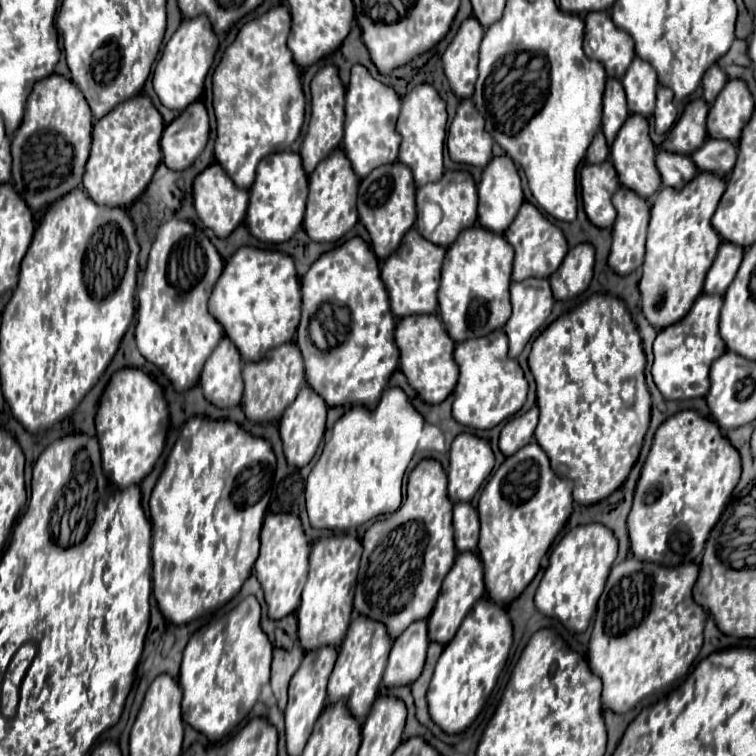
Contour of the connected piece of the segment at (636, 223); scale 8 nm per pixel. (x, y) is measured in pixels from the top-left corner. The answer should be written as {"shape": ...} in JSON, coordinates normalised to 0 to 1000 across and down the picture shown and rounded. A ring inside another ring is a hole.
{"shape":[[[821,246],[811,257],[811,272],[816,278],[816,288],[813,288],[813,296],[811,296],[811,323],[808,323],[808,336],[806,336],[806,352],[816,362],[824,365],[824,362],[832,362],[843,352],[851,349],[853,312],[856,312],[856,296],[858,296],[858,270],[843,254]]]}

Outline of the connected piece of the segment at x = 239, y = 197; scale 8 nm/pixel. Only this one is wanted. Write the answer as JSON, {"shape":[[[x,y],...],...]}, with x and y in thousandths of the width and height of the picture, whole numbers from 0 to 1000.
{"shape":[[[282,214],[255,241],[255,270],[266,294],[276,299],[290,315],[298,315],[321,294],[321,283],[327,280],[327,251],[313,249],[298,225]]]}

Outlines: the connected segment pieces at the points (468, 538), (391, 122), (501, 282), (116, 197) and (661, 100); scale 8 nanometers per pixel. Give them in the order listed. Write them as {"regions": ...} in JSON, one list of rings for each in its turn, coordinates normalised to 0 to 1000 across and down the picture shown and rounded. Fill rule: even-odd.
{"regions":[[[[604,664],[599,672],[599,701],[604,728],[628,730],[634,714],[634,683],[620,664]]],[[[478,85],[464,90],[464,106],[456,127],[456,180],[454,198],[467,217],[470,230],[483,235],[496,220],[525,214],[525,198],[530,180],[522,172],[522,161],[528,153],[528,127],[520,116],[496,106],[488,93]]],[[[639,299],[618,302],[591,328],[581,376],[581,418],[591,431],[591,442],[602,452],[634,447],[649,437],[665,434],[676,418],[673,373],[676,373],[679,331],[665,310],[655,310]]],[[[181,124],[155,138],[144,151],[131,156],[123,167],[120,206],[110,230],[112,254],[139,272],[168,275],[200,241],[205,222],[213,214],[213,175],[218,164],[200,130]]],[[[869,114],[869,140],[866,140],[866,172],[872,177],[882,175],[896,159],[896,143],[890,138],[890,124],[882,114]]]]}

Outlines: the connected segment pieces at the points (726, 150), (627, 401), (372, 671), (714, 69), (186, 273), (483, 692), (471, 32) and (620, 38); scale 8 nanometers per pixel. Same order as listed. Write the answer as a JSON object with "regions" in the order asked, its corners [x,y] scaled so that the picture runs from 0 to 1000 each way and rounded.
{"regions":[[[[935,183],[919,204],[914,204],[917,214],[925,225],[948,228],[951,233],[962,233],[967,228],[967,220],[975,209],[975,190],[967,185],[951,185],[951,183]]],[[[784,389],[771,402],[742,415],[705,450],[700,487],[710,505],[713,561],[708,566],[708,582],[726,603],[731,624],[761,638],[758,659],[766,667],[776,669],[803,659],[827,638],[845,606],[861,550],[848,444],[827,399],[808,389]]],[[[472,815],[470,820],[464,820],[456,847],[448,854],[448,870],[435,894],[433,929],[440,931],[446,926],[456,926],[464,944],[480,958],[493,926],[499,923],[499,913],[512,878],[515,860],[517,860],[517,844],[512,839],[512,831],[504,823],[491,820],[485,815]]],[[[943,85],[935,93],[935,98],[930,101],[930,130],[935,138],[940,138],[948,130],[948,124],[959,114],[959,108],[962,108],[962,98],[948,85]]],[[[231,288],[231,294],[218,294],[208,304],[208,315],[200,325],[192,368],[181,386],[184,405],[181,405],[179,452],[181,452],[184,466],[197,479],[210,484],[216,495],[221,495],[221,500],[226,503],[234,519],[245,519],[263,505],[263,489],[269,489],[269,479],[276,474],[279,463],[295,447],[295,434],[274,413],[274,397],[292,357],[295,357],[295,341],[290,339],[279,317],[266,304],[258,302],[258,296]]],[[[642,791],[626,802],[618,820],[615,825],[610,823],[602,844],[581,868],[565,915],[567,944],[573,955],[591,971],[612,968],[631,950],[642,923],[649,918],[657,894],[668,881],[679,847],[679,831],[665,804],[644,796]]],[[[620,21],[610,29],[602,50],[586,71],[586,93],[597,111],[597,119],[607,130],[623,130],[631,106],[634,58],[639,50],[639,34],[631,24]]],[[[779,16],[774,21],[771,66],[779,77],[792,79],[803,101],[811,103],[821,103],[840,74],[835,48],[808,29],[806,16]]]]}

